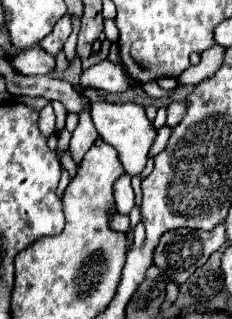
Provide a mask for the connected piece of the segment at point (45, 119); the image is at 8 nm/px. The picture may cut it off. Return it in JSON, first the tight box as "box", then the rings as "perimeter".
{"box":[39,106,55,138],"perimeter":[[[45,106],[41,110],[41,116],[39,116],[39,130],[49,138],[55,134],[55,112],[53,112],[53,106]]]}

